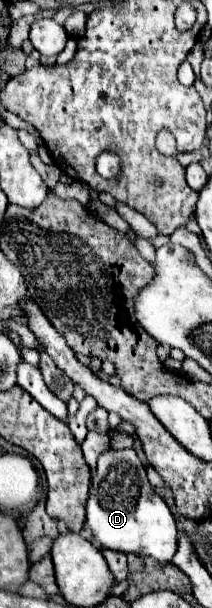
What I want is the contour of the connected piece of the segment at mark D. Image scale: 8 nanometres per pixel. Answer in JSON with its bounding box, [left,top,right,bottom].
[86,448,176,564]

